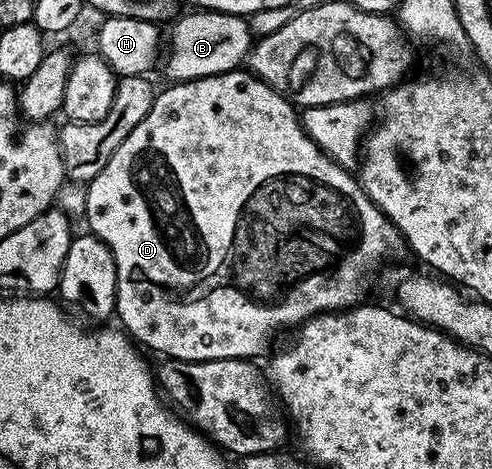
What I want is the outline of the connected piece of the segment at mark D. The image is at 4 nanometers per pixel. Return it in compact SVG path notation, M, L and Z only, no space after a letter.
M239 69L203 79L189 79L186 83L170 85L167 91L159 90L154 96L148 117L144 117L144 121L140 121L140 125L136 125L128 137L124 137L120 149L112 153L108 165L104 165L104 169L100 169L97 177L86 187L84 223L90 226L87 227L89 234L108 245L116 261L116 315L122 318L121 326L126 334L147 352L159 351L159 356L168 359L250 361L255 358L253 355L265 349L266 342L277 333L278 327L294 329L316 315L337 313L359 306L365 300L362 298L378 266L389 255L404 251L404 240L393 221L364 193L361 182L350 174L347 168L332 161L311 141L310 134L302 127L295 104L266 84L265 79L251 75L249 70Z

